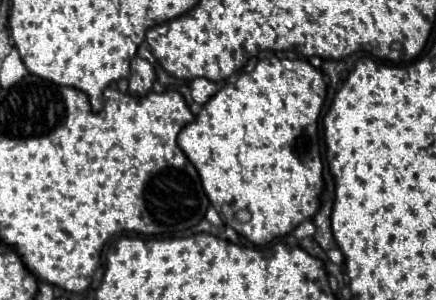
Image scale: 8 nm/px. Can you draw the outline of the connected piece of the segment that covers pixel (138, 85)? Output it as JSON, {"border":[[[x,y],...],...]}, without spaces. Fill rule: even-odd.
{"border":[[[138,56],[130,62],[130,92],[136,96],[146,96],[152,90],[152,84],[156,80],[154,68],[148,60],[142,60]]]}

